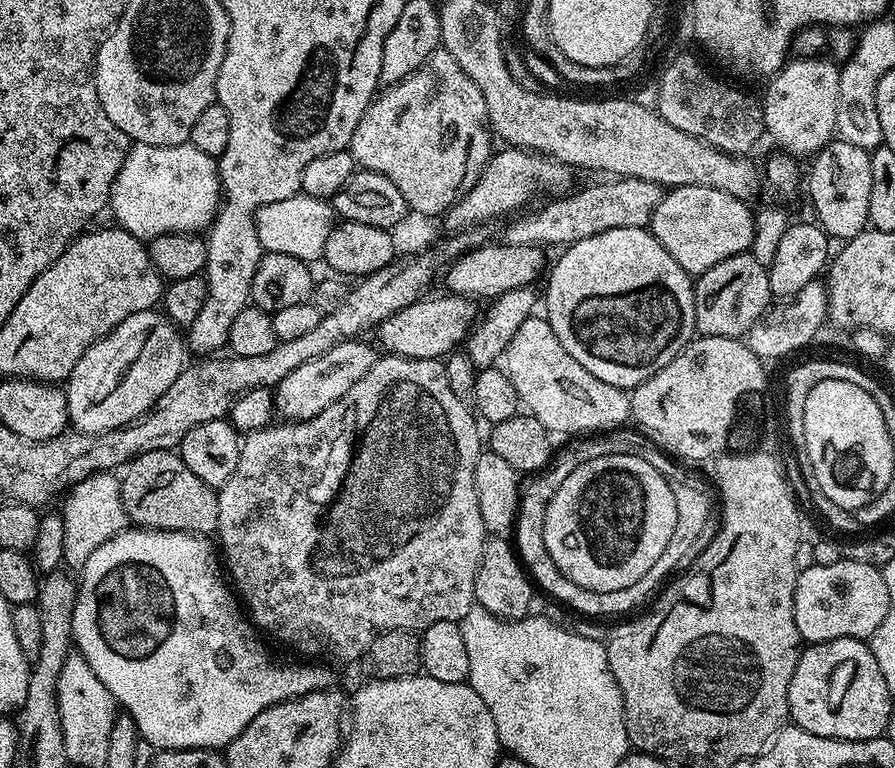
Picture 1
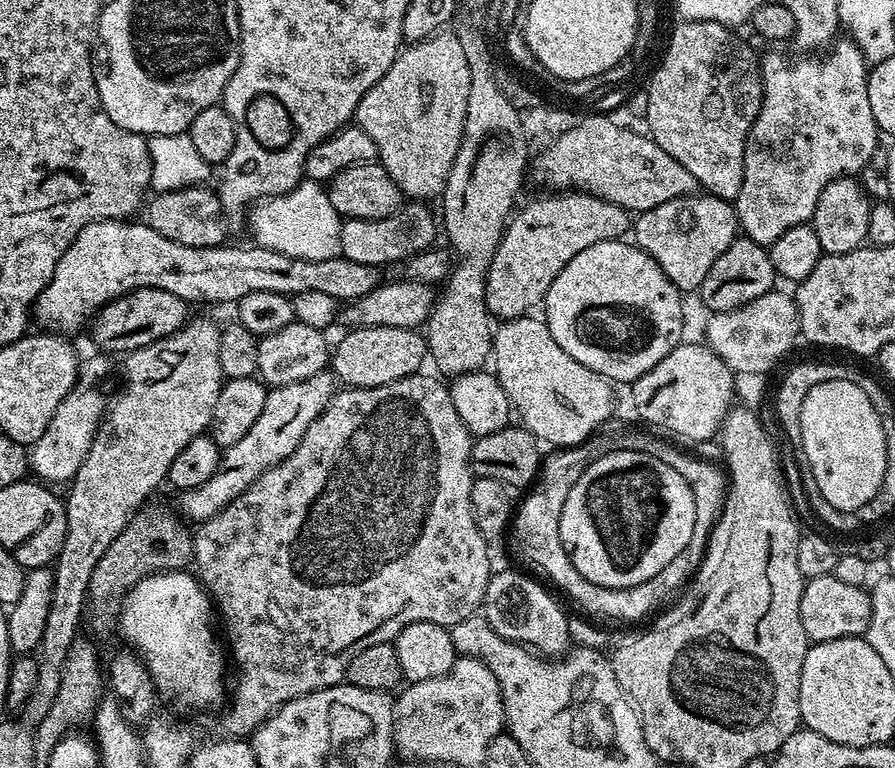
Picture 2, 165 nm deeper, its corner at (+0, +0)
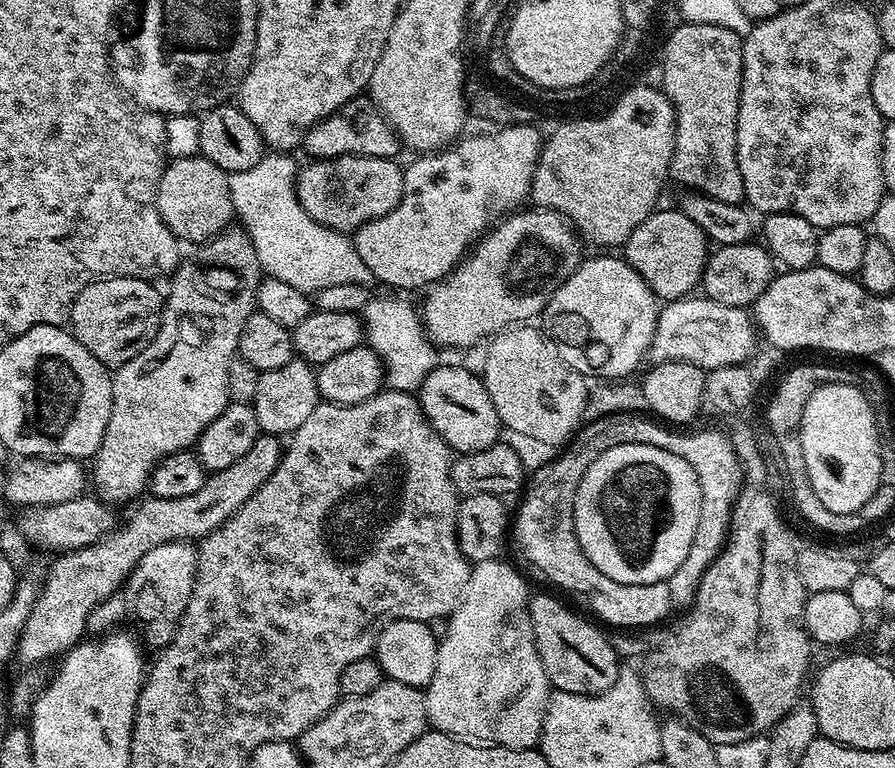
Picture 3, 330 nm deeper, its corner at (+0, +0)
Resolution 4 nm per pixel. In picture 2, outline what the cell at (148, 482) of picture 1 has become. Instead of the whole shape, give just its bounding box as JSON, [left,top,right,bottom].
[86,502,195,634]

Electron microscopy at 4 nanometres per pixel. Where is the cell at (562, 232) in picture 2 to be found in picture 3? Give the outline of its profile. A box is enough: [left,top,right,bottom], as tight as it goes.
[531,89,676,249]

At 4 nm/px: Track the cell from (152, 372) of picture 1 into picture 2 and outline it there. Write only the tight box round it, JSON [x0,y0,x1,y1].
[30,354,109,485]

